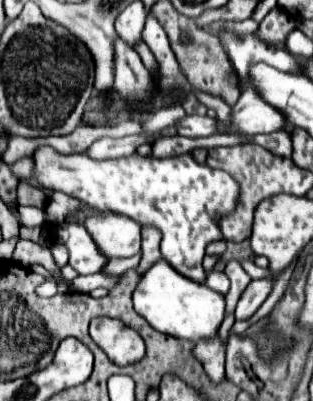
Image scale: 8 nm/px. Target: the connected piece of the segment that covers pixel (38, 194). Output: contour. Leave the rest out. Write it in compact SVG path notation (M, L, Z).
M27 180L19 182L17 194L19 194L19 206L35 206L35 208L41 208L43 212L47 210L47 202L49 202L47 194L41 188L31 186Z

